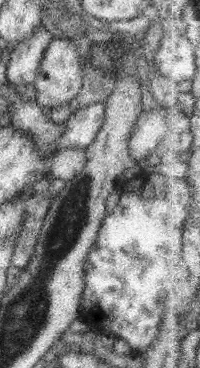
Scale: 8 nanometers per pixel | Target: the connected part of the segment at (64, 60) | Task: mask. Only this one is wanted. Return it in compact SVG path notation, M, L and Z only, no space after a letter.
M51 39L43 51L33 82L36 103L56 108L74 98L82 87L82 66L71 39Z

